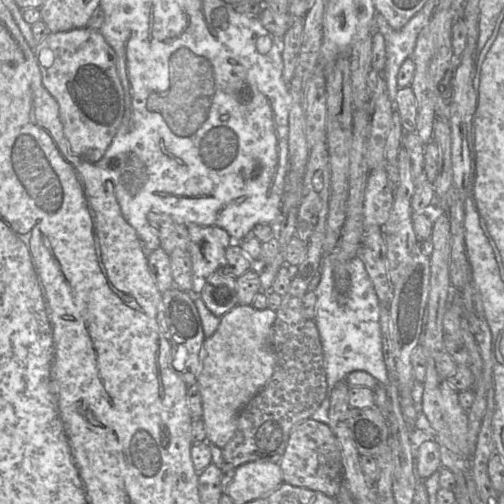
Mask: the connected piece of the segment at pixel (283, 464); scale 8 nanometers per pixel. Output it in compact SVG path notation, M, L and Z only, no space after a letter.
M312 418L303 420L291 430L285 452L278 463L284 483L319 491L336 498L342 486L344 473L339 443L330 429Z

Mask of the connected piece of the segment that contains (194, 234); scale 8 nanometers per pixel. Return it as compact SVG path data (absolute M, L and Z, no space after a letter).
M186 224L189 232L188 254L192 263L192 293L199 294L207 278L224 266L225 252L232 237L221 227Z

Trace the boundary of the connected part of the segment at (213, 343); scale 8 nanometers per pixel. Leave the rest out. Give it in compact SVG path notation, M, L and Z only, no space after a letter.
M237 305L220 319L216 332L205 339L200 352L197 384L201 392L208 443L223 449L233 437L242 408L271 378L275 359L268 346L268 335L276 311L257 310L251 305Z

